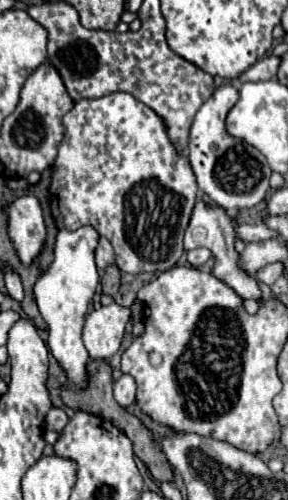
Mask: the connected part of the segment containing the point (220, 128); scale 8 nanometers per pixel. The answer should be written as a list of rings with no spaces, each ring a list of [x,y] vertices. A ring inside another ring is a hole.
[[[231,83],[217,87],[217,91],[197,111],[187,145],[187,159],[195,173],[199,189],[229,213],[237,213],[261,203],[269,191],[271,177],[271,167],[265,161],[265,155],[249,143],[231,137],[225,129],[227,113],[237,103],[237,97],[239,93]]]

